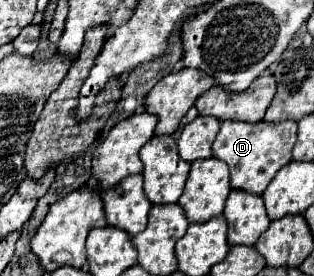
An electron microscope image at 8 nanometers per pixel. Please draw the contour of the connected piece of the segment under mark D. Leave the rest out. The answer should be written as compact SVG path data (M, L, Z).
M223 121L217 139L213 141L213 157L229 165L231 187L241 189L253 195L263 195L275 173L291 161L291 149L297 139L297 123L285 121L279 125L273 123L241 123L241 121Z

